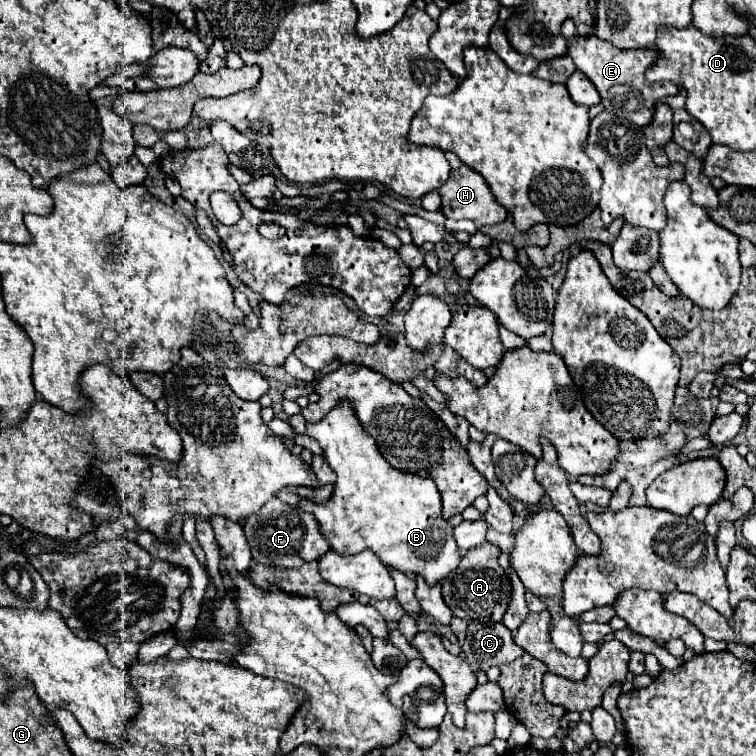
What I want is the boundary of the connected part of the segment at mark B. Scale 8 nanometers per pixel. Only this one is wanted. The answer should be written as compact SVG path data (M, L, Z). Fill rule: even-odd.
M341 403L323 421L313 425L311 437L319 441L327 463L337 473L335 493L325 505L317 505L313 501L301 499L299 507L303 511L309 511L317 519L321 527L321 535L325 535L333 551L337 551L339 555L357 555L365 549L371 549L387 567L397 569L403 575L409 575L411 579L423 577L429 585L441 583L453 569L457 569L461 561L461 553L453 539L453 525L449 525L449 521L441 517L441 495L433 479L409 475L393 469L381 457L375 441L365 433L349 403Z

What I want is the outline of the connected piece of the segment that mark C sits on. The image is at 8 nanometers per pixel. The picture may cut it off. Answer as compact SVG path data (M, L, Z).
M471 621L467 629L467 637L463 643L463 657L465 661L473 667L473 671L487 671L493 665L505 665L511 663L513 659L519 659L525 651L515 645L513 633L503 625L503 623L481 623L481 621Z

